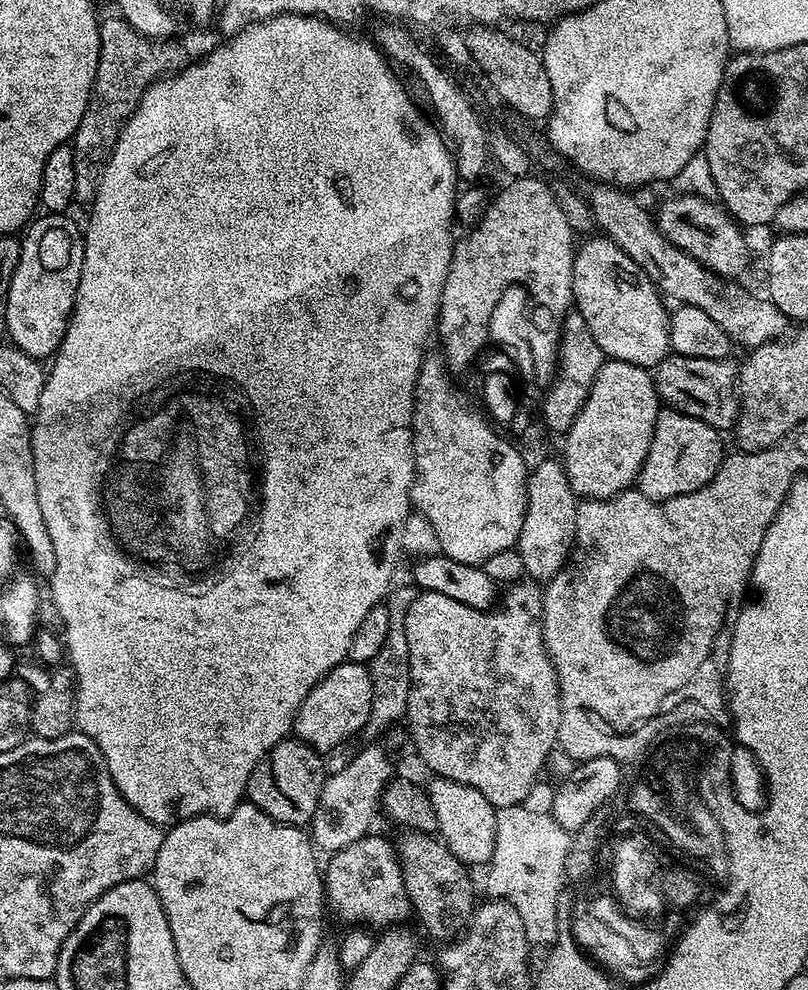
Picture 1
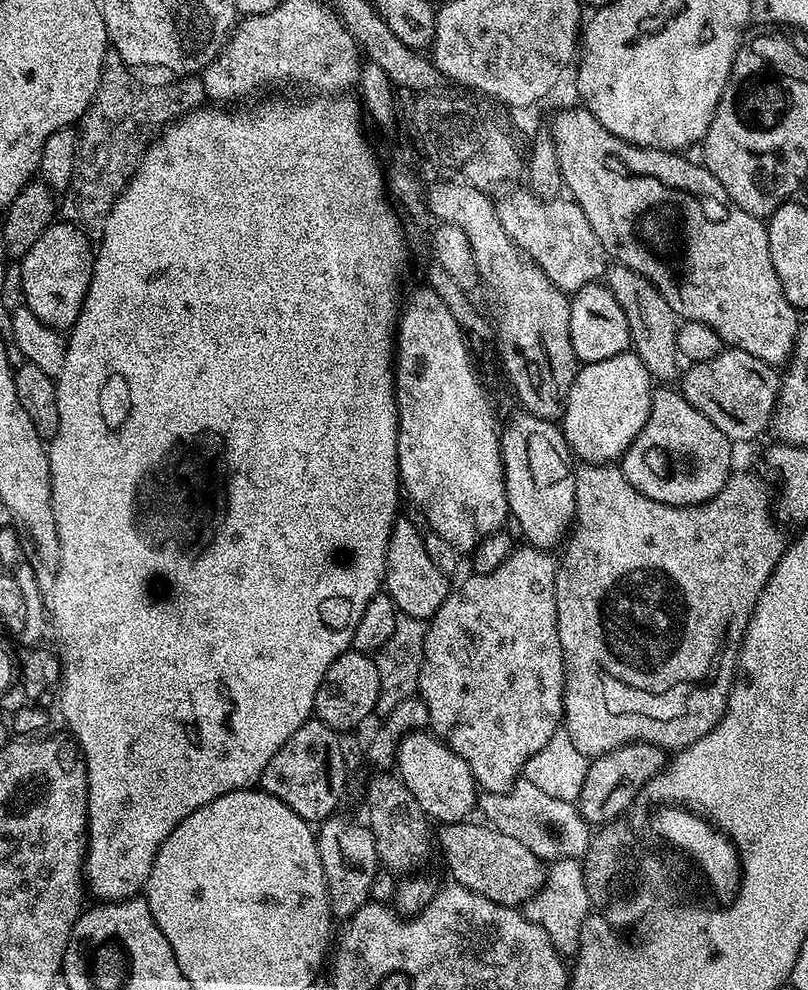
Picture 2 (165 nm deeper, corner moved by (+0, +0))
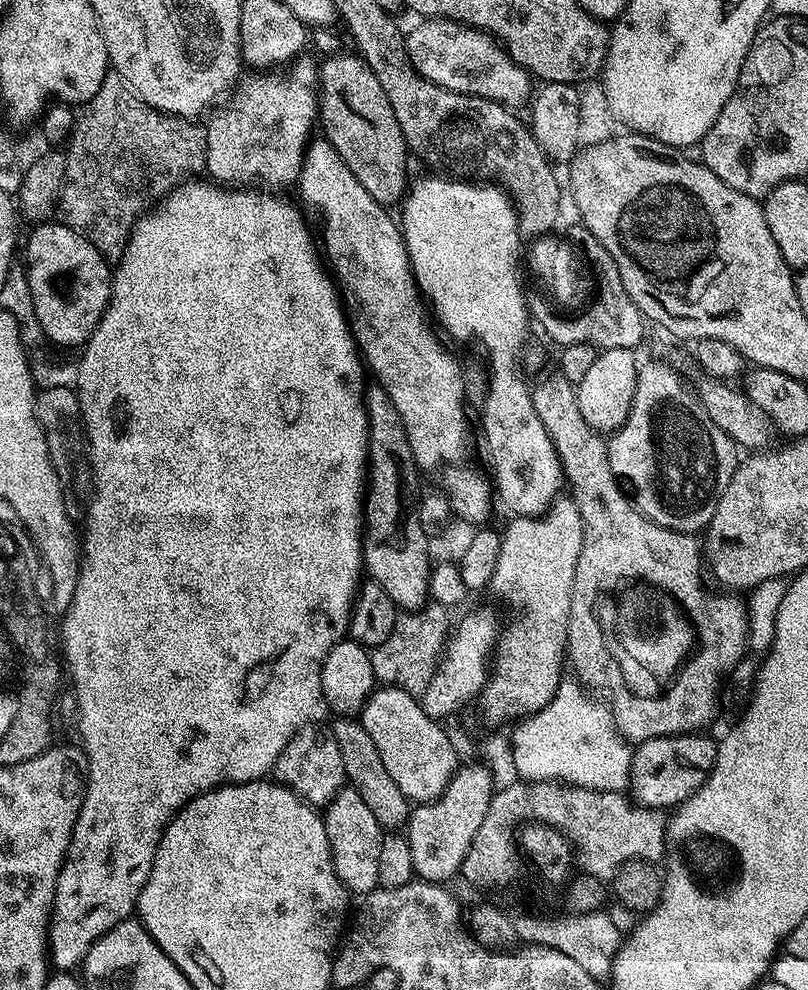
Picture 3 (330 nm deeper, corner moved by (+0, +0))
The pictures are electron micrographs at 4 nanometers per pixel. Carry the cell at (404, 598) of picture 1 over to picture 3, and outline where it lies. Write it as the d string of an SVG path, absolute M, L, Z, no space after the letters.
M432 602L419 612L397 615L394 634L390 634L384 644L378 645L370 652L377 681L390 688L406 690L406 694L411 696L421 697L426 686L430 686L430 678L434 678L442 649L450 636L448 614L450 612L447 607L440 607Z

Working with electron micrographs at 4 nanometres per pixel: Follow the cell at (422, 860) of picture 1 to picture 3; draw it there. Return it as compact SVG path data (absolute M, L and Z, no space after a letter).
M336 716L333 721L333 724L330 724L330 731L334 742L338 742L339 752L342 753L345 781L356 788L358 794L362 794L362 800L366 802L366 806L370 806L374 818L378 818L381 829L403 829L408 823L410 802L402 794L402 790L398 790L394 778L390 778L385 764L382 763L382 757L378 755L378 749L374 747L374 738L370 738L366 726L360 723L359 719Z

